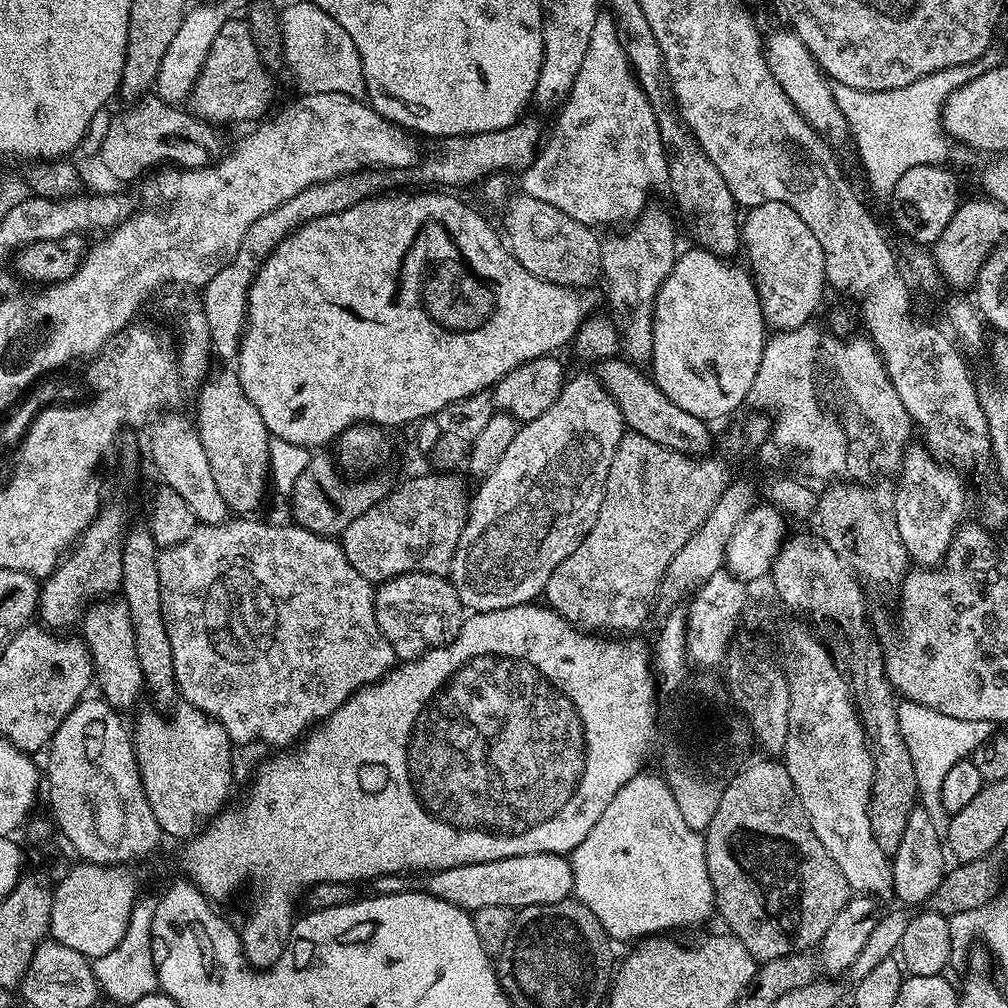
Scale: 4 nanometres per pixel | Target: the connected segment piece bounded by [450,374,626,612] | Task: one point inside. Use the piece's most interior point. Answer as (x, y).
(532, 511)

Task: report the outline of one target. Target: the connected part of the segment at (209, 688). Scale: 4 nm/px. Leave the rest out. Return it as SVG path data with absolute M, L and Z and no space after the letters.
M229 518L223 524L200 524L182 542L163 549L158 558L158 586L162 596L162 614L166 634L170 634L170 650L174 650L176 686L183 703L193 704L207 716L217 720L232 739L233 745L252 744L260 739L273 744L273 749L284 750L295 745L313 726L326 719L342 702L346 702L360 688L381 680L397 667L394 646L382 634L374 614L376 594L373 581L362 578L346 558L344 549L335 539L319 536L301 528L295 522L288 524L263 524L256 518Z

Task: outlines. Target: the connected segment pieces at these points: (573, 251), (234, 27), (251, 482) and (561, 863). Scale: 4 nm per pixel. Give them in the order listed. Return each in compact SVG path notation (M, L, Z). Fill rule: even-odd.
M523 192L510 200L504 216L504 232L509 248L520 265L535 277L564 287L583 288L599 281L602 274L602 240L599 235L596 236L597 231L593 227Z
M247 19L228 20L210 46L205 64L193 84L190 95L190 111L193 115L216 126L236 124L239 120L252 120L263 117L272 104L273 74L259 56L259 50L251 34Z
M213 371L203 384L199 385L200 405L196 408L194 423L200 429L202 450L210 462L218 494L226 502L229 513L252 514L264 500L264 487L269 487L268 439L270 433L258 406L246 398L235 371Z
M561 853L516 855L514 858L463 864L429 873L415 880L417 882L414 886L417 891L428 892L467 912L476 911L482 906L496 905L519 910L529 908L530 905L562 901L573 893L571 861Z

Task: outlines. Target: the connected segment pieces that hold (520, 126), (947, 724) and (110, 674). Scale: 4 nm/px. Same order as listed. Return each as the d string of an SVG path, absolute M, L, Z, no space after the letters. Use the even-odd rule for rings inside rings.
M521 118L508 128L497 132L480 132L476 136L452 138L441 152L433 156L425 155L419 165L420 176L424 180L433 180L433 185L448 186L444 184L472 184L483 181L493 174L507 173L507 168L523 170L529 168L534 162L536 153L542 147L542 132L536 120Z
M901 699L896 705L896 713L900 733L914 762L914 778L919 801L927 806L939 801L946 771L944 756L971 757L972 753L994 732L994 726L990 722L966 722L962 718L950 718L950 714L938 714L913 700Z
M100 598L89 603L82 617L83 628L82 639L88 645L88 655L92 658L94 684L97 689L100 687L99 695L117 710L134 707L140 692L145 691L144 675L142 674L142 666L138 666L138 650L134 650L134 622L130 622L130 610L124 604L123 599Z

